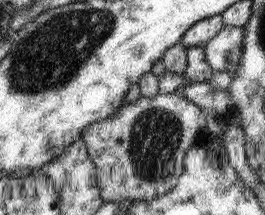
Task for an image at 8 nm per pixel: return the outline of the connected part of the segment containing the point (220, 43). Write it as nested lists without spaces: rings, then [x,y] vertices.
[[[224,25],[218,36],[203,48],[206,63],[214,70],[234,75],[242,53],[244,29],[237,26]]]

